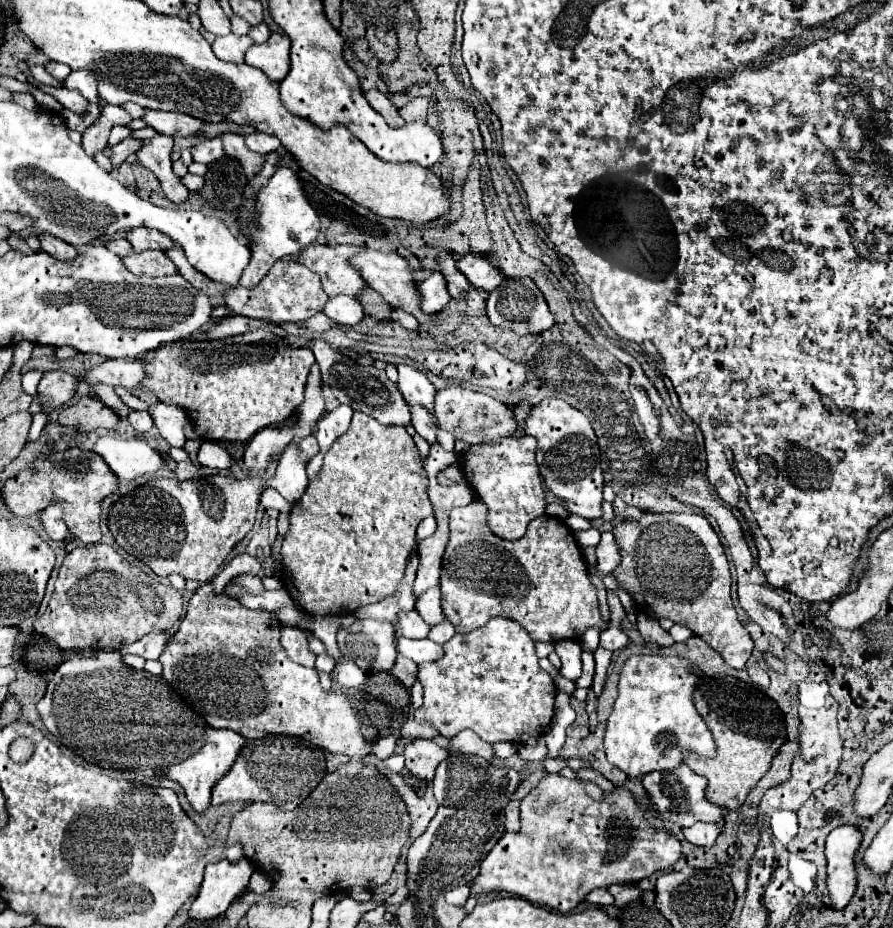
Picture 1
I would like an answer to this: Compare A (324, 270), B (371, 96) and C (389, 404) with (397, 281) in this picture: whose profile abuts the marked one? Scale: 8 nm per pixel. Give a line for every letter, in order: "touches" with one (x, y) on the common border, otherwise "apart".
A: touches (356, 268)
B: apart
C: apart

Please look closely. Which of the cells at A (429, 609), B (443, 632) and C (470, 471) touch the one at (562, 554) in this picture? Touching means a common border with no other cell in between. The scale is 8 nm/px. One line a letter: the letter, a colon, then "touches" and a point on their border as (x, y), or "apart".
A: touches (440, 602)
B: touches (451, 624)
C: touches (493, 532)

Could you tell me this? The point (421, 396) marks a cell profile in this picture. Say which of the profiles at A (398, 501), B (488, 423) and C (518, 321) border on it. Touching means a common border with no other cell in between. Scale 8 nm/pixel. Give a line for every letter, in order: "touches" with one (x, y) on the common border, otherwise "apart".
A: apart
B: touches (433, 400)
C: apart

